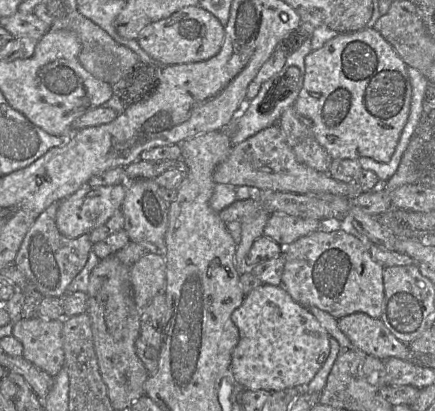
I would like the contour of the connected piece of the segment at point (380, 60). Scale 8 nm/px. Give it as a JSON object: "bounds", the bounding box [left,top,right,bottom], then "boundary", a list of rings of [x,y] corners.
{"bounds":[295,28,412,163],"boundary":[[[374,28],[340,33],[305,58],[303,87],[295,109],[312,121],[318,142],[333,159],[369,157],[381,163],[390,161],[410,113],[412,87],[406,63]]]}

